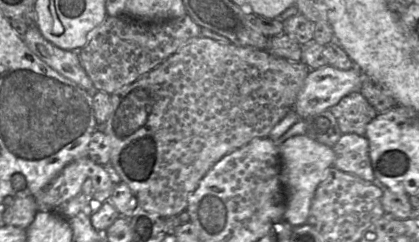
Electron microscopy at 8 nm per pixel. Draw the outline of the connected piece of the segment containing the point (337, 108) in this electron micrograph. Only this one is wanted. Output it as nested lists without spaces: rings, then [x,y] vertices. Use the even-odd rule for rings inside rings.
[[[360,92],[344,96],[336,105],[329,108],[343,134],[365,136],[367,125],[378,112]]]

